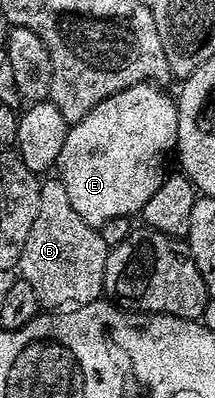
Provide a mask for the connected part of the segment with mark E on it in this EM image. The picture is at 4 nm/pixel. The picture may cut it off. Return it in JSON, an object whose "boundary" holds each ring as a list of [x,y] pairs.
{"boundary":[[[155,83],[130,86],[94,106],[69,127],[58,165],[70,206],[94,229],[110,218],[143,213],[154,190],[164,181],[164,159],[176,146],[178,114],[175,99]]]}

